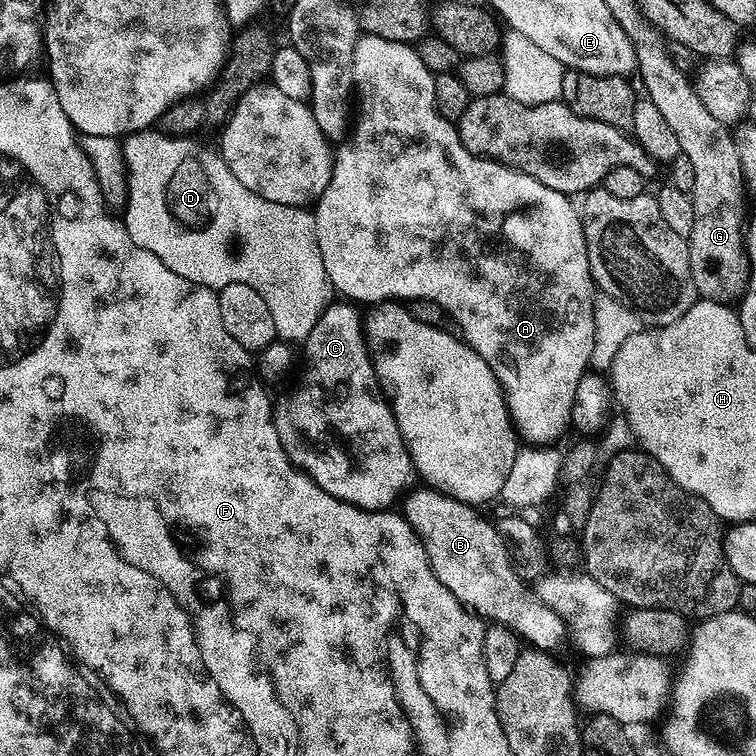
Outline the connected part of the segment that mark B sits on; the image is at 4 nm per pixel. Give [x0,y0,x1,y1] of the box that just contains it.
[402,486,566,650]

